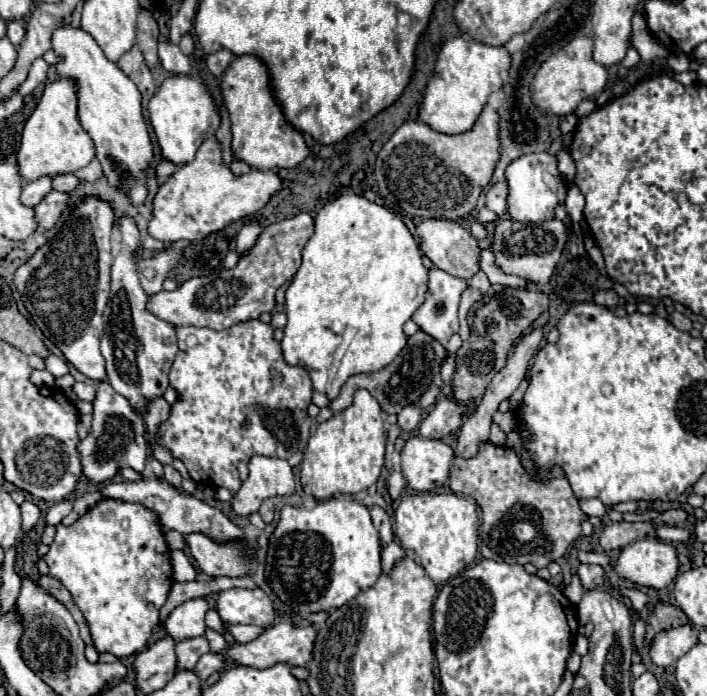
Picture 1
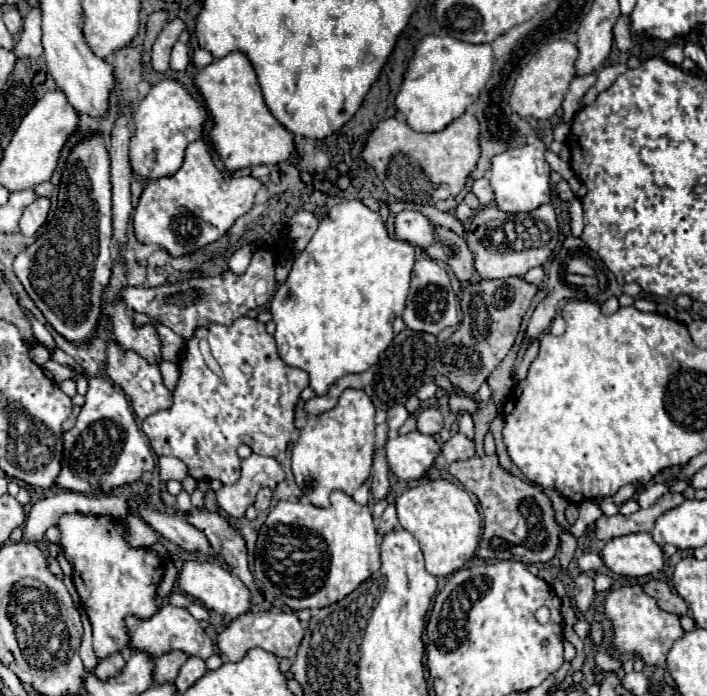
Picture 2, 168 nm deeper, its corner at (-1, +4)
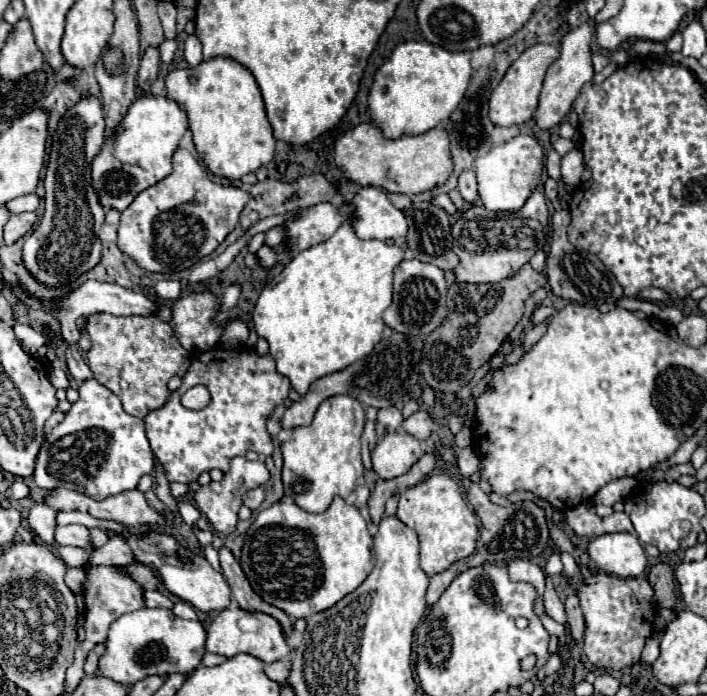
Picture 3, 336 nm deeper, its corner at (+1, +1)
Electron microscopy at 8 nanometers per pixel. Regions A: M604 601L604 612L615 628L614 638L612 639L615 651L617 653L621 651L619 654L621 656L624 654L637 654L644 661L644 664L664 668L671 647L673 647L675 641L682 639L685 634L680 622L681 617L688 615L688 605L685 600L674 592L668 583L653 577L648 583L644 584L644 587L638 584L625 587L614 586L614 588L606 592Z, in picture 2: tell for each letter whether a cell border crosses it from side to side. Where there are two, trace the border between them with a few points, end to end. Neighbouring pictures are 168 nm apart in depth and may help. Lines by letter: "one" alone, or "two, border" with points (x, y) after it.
A: two, border (642, 587), (661, 609), (673, 612), (679, 618)

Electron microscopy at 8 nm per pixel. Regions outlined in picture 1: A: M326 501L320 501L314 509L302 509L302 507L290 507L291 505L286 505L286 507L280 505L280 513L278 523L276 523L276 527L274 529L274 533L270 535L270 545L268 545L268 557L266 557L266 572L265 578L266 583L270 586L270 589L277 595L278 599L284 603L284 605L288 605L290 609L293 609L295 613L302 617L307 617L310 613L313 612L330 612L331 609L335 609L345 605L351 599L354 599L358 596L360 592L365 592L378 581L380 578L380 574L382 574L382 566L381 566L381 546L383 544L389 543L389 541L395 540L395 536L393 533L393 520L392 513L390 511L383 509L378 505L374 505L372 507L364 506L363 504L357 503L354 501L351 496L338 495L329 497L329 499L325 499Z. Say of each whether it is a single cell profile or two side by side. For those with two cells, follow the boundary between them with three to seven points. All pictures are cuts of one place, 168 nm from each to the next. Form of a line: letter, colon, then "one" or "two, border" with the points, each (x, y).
A: two, border (369, 507), (371, 523), (377, 531), (382, 544)

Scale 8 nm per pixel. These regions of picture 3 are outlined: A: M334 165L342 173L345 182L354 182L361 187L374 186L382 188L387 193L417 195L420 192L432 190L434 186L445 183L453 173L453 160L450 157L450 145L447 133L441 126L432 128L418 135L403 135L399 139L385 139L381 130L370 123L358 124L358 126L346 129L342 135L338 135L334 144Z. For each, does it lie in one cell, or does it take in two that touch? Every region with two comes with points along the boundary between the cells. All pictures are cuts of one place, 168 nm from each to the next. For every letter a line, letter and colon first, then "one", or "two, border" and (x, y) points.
A: one

